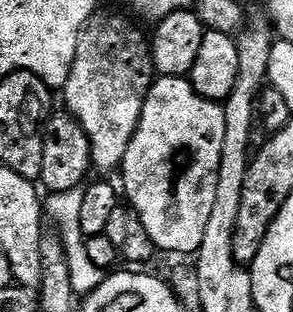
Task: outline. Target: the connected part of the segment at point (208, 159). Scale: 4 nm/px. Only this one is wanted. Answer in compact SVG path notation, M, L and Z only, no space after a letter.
M164 76L162 78L156 79L154 83L151 85L151 89L147 92L147 100L143 103L143 113L141 114L141 118L139 119L139 125L137 126L137 130L133 134L133 138L129 142L129 150L125 150L125 158L123 159L121 165L121 173L123 172L123 188L122 191L125 193L127 191L127 196L131 199L130 207L133 209L134 215L138 216L141 222L144 224L145 230L148 231L149 238L152 239L152 242L155 244L156 249L162 250L163 248L167 252L191 252L191 254L198 253L199 247L201 246L201 242L205 238L205 226L209 226L209 214L213 214L213 201L217 198L217 178L219 177L219 171L221 170L221 146L225 146L225 122L227 119L225 118L225 114L223 113L223 108L220 107L218 103L214 100L207 100L203 96L199 96L195 93L195 87L191 85L190 79L181 77L181 76Z

